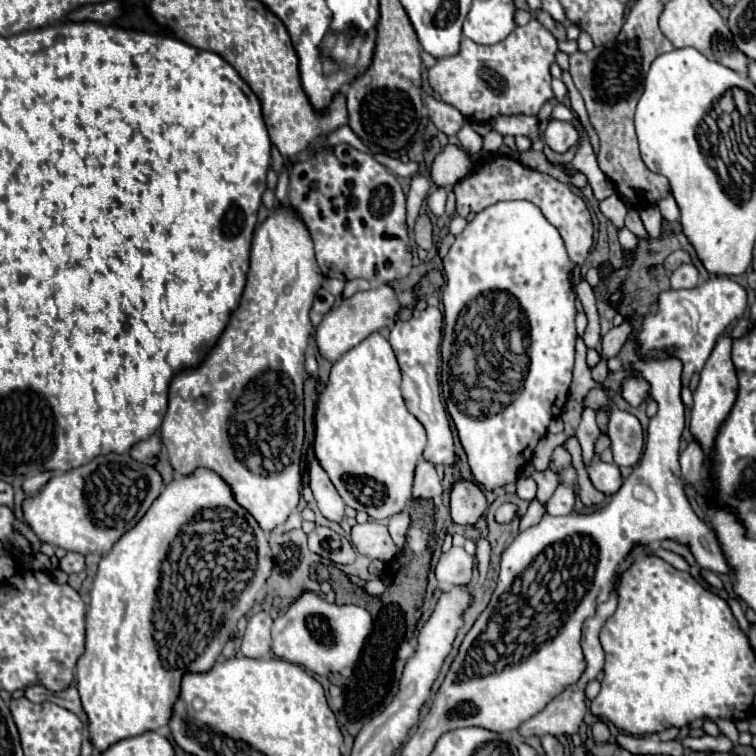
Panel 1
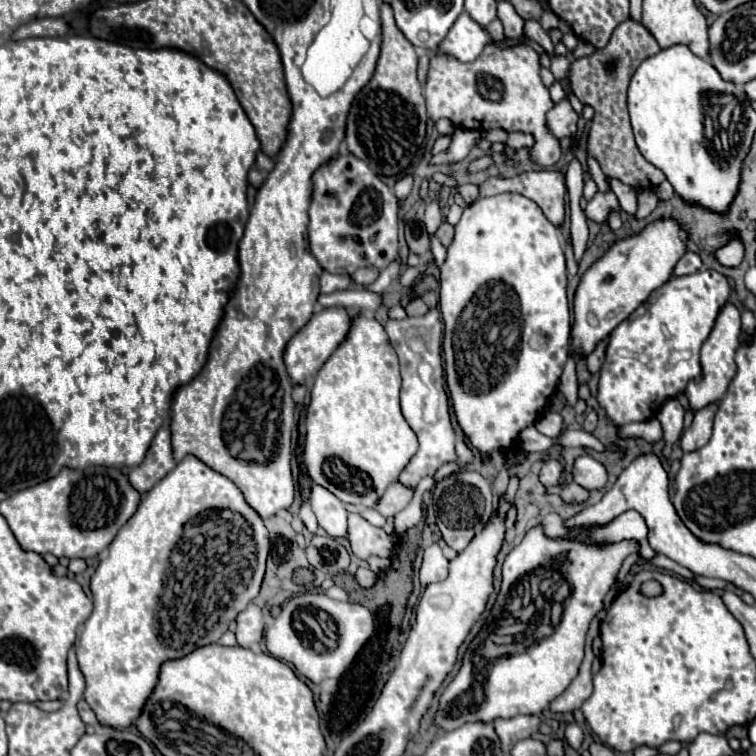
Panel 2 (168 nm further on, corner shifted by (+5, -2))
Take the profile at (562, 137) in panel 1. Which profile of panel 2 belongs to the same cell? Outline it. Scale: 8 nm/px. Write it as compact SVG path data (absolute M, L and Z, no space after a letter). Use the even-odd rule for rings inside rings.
M566 97L548 111L548 127L558 139L564 139L576 133L576 121L578 121L578 113L572 109Z

